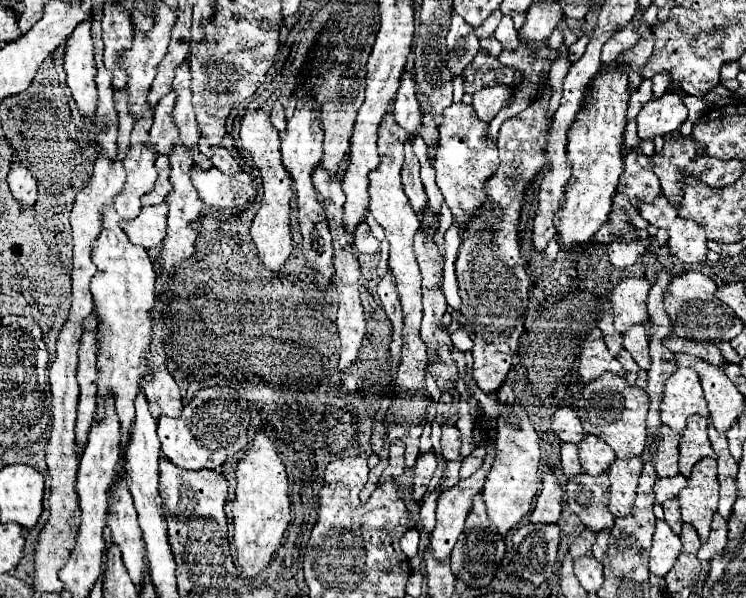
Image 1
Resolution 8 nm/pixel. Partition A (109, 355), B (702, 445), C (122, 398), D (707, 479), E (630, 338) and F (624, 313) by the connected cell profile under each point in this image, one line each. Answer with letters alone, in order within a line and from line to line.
A C
B
D
E
F

